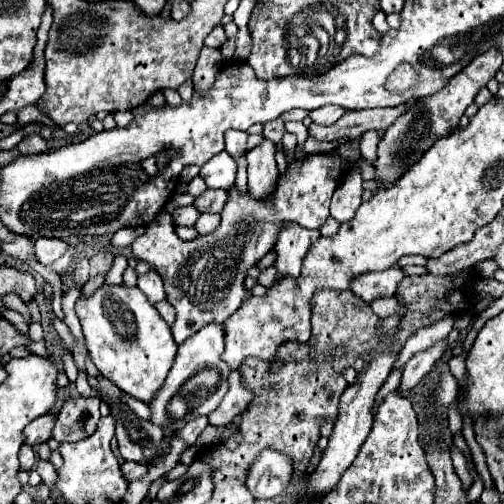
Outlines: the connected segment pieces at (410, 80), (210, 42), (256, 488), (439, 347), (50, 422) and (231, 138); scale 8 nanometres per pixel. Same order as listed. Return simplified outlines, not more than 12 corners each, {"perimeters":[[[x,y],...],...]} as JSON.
{"perimeters":[[[400,64],[388,80],[390,92],[404,92],[418,76],[410,64]],[[222,24],[206,36],[204,44],[220,48],[226,42]],[[266,448],[252,462],[246,486],[256,498],[284,494],[292,460]],[[446,340],[404,366],[398,392],[412,388],[432,370],[446,350]],[[54,414],[32,420],[24,428],[24,442],[30,446],[48,442]],[[242,130],[226,132],[230,156],[246,154],[248,134]]]}

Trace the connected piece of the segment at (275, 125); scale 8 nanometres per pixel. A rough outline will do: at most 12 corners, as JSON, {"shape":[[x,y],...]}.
{"shape":[[280,118],[264,124],[264,138],[274,144],[282,140],[284,122]]}

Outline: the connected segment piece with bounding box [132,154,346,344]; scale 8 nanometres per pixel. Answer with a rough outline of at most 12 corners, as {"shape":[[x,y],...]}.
{"shape":[[308,154],[268,200],[228,188],[220,226],[134,240],[176,310],[176,344],[222,324],[284,226],[320,228],[346,170]]}

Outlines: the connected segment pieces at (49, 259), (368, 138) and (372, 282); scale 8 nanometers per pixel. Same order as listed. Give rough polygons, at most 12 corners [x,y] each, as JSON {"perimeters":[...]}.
{"perimeters":[[[38,238],[34,254],[42,264],[56,262],[68,244],[58,238]],[[368,130],[360,138],[362,158],[372,166],[376,160],[378,132]],[[398,266],[352,282],[364,302],[394,296],[404,274]]]}

